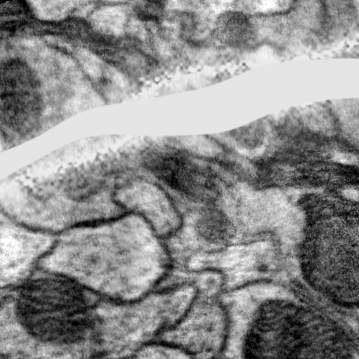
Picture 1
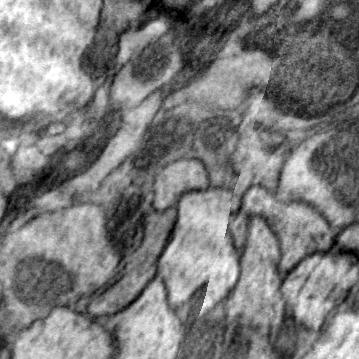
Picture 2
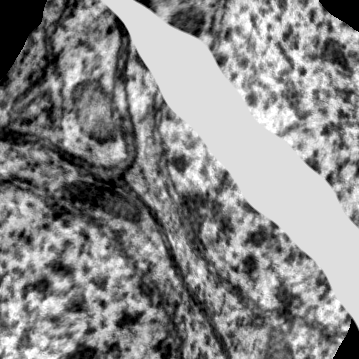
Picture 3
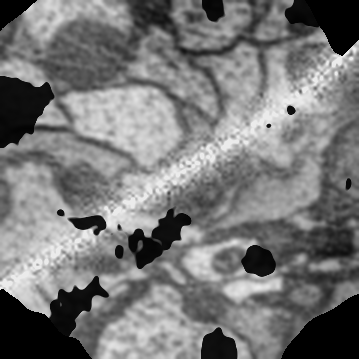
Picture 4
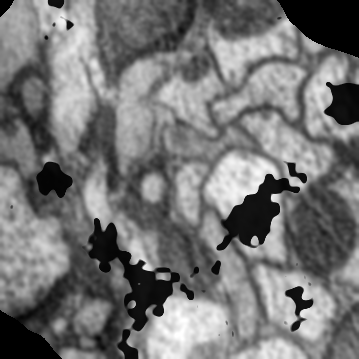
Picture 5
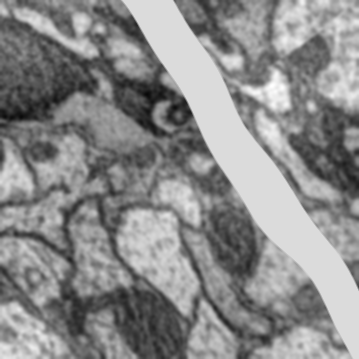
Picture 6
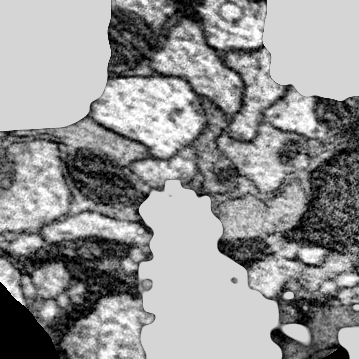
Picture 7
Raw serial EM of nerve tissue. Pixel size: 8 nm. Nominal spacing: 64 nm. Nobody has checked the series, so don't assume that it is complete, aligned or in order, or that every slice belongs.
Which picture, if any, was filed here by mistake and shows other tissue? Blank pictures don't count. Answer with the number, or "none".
3

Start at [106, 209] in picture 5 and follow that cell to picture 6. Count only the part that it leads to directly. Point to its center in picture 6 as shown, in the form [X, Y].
[270, 86]

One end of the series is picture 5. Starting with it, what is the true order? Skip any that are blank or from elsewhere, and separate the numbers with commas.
5, 7, 6, 4, 2, 1

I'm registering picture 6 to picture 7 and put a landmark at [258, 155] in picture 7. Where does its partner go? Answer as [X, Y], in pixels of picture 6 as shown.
[67, 170]

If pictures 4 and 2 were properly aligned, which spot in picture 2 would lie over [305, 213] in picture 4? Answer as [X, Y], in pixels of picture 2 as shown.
[234, 50]

